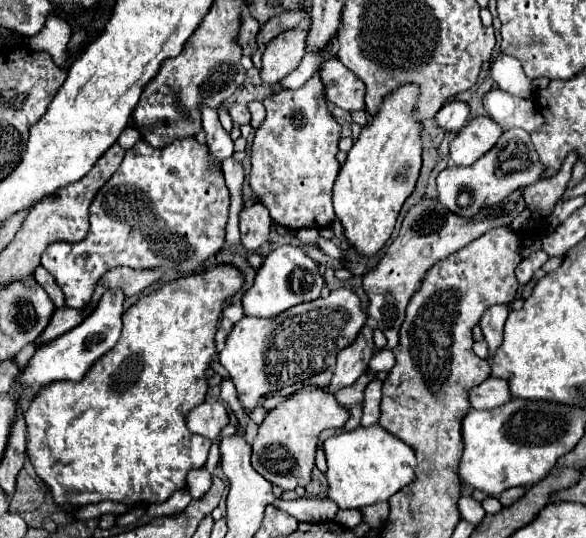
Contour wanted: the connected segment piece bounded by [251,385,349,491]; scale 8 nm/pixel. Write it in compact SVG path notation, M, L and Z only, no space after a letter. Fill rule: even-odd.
M305 385L301 391L291 395L285 403L271 409L265 421L259 425L259 433L253 441L253 469L261 473L271 485L283 491L311 483L311 471L315 467L315 451L319 433L333 427L343 427L349 419L333 395L323 393L319 387Z

